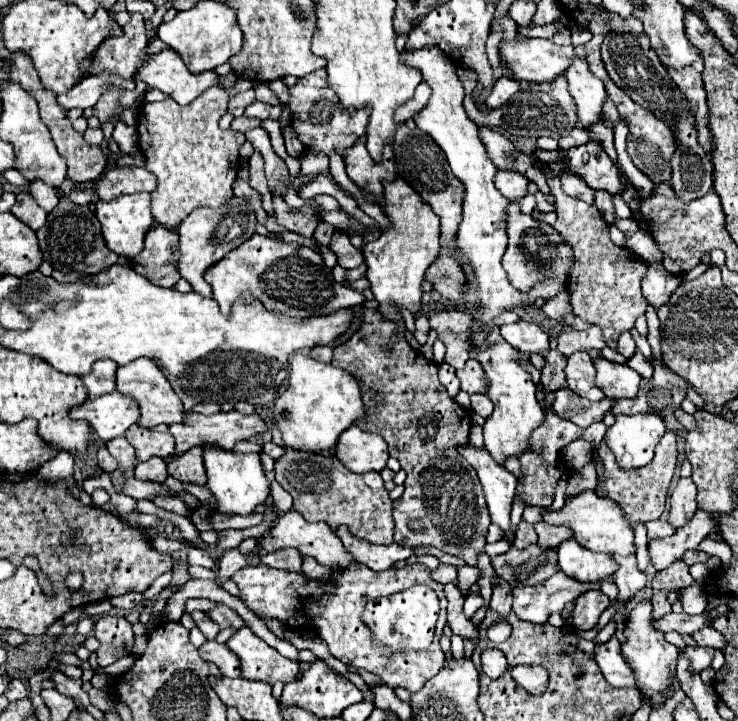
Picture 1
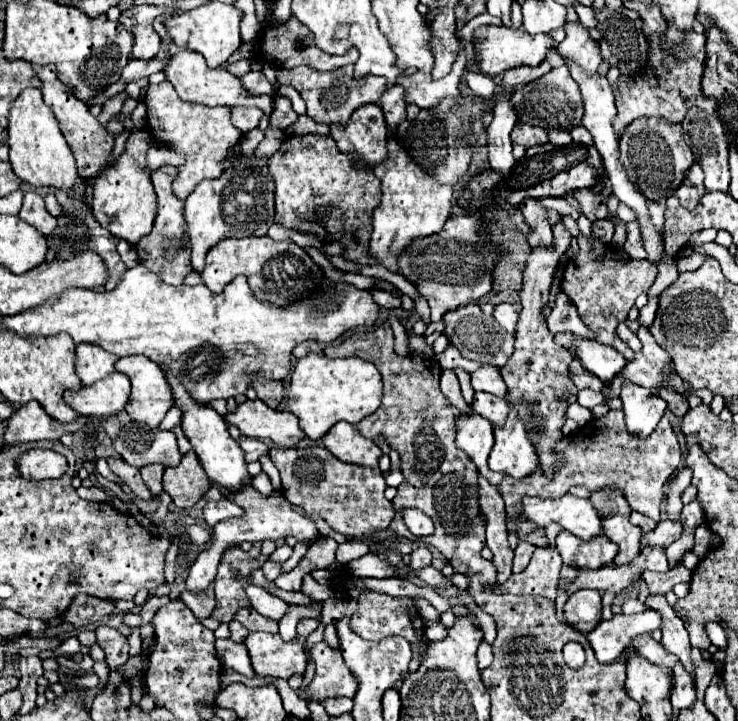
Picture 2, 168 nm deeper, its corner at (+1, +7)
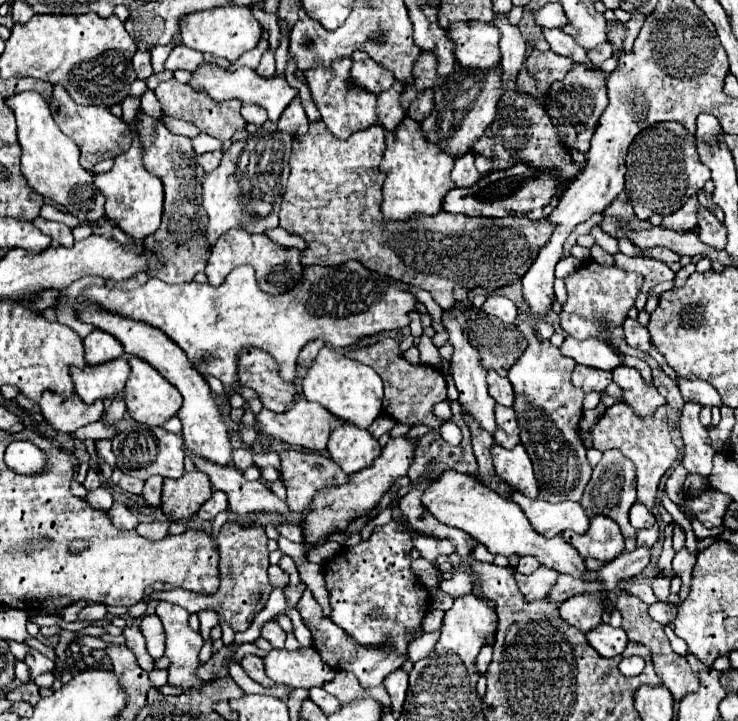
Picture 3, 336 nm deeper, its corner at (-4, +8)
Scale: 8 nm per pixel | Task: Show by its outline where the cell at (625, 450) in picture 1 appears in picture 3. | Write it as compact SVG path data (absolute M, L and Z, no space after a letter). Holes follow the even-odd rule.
M617 366L613 370L613 382L623 388L623 400L641 418L651 416L659 406L667 404L665 398L657 392L655 384L647 384L635 368Z

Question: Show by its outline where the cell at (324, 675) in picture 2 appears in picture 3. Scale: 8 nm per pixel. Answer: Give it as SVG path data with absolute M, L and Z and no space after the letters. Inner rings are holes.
M305 590L299 604L297 604L297 610L301 612L301 618L305 622L305 626L311 630L313 634L313 646L315 650L319 652L321 660L327 662L333 670L343 670L343 672L353 672L359 680L359 684L363 688L373 688L373 686L379 686L385 676L389 676L391 672L395 672L407 658L397 658L397 656L387 656L387 652L375 652L375 648L359 648L337 624L333 624L329 618L323 616L321 612L321 606L317 604L317 600L313 598L311 590Z

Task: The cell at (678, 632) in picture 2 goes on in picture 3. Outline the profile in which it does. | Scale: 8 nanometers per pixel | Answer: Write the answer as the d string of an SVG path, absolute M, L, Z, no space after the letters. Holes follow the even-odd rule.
M657 576L651 586L653 586L653 592L655 592L655 596L657 596L659 602L665 602L665 604L673 606L673 602L669 602L669 586L671 586L671 582L667 578Z

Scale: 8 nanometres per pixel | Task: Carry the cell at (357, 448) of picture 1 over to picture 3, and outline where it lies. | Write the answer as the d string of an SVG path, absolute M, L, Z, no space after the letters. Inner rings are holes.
M343 424L331 432L327 444L331 460L335 460L347 474L369 468L381 454L379 442L353 424Z

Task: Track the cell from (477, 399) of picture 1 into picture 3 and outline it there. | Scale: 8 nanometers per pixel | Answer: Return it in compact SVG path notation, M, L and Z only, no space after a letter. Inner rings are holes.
M495 404L495 418L497 418L495 442L501 444L503 448L513 448L515 444L519 444L519 428L513 408Z

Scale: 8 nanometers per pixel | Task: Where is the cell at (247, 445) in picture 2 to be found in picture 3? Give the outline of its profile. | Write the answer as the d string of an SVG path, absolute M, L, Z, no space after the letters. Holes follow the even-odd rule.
M245 446L237 448L237 450L233 452L233 460L235 460L235 466L237 466L239 470L247 470L249 466L253 466L253 454L251 454L251 448L245 448Z

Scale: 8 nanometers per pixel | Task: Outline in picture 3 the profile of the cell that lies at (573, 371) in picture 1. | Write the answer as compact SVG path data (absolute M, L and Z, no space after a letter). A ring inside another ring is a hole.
M577 364L571 380L583 392L603 392L611 384L611 372L603 372L597 368Z

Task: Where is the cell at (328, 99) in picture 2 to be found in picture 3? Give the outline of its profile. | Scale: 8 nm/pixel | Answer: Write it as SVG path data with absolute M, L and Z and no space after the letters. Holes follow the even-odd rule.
M365 52L353 54L353 66L351 66L351 84L357 88L363 88L371 94L381 94L383 90L391 88L395 78L393 74L377 64L373 58L369 58Z

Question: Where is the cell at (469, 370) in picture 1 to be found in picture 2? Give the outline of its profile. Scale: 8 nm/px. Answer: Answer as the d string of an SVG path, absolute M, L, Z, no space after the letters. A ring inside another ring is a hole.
M482 365L472 373L472 387L474 391L492 393L496 397L506 397L506 383L502 381L500 369L492 365Z

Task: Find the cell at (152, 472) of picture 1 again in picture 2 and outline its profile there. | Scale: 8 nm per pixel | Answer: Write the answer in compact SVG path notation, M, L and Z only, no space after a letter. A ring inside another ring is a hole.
M146 465L146 469L140 469L142 473L142 479L146 483L146 487L150 489L150 493L154 497L158 497L162 493L162 473L164 473L164 467L162 465Z

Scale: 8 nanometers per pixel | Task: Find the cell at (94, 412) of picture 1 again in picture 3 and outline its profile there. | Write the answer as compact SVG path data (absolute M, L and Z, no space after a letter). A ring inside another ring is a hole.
M125 358L111 360L111 364L101 364L99 368L71 368L75 394L85 404L93 404L95 400L113 400L125 388L129 374L131 368Z

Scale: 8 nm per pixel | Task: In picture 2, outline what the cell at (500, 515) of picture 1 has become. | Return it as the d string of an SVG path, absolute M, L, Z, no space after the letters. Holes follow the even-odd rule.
M474 411L470 415L460 413L456 419L456 427L458 427L458 435L456 435L456 445L458 449L466 451L470 455L470 459L476 463L478 471L494 485L498 487L498 483L504 479L502 473L494 473L488 467L488 455L490 449L494 445L494 427L488 419L482 419L480 415L476 415Z

